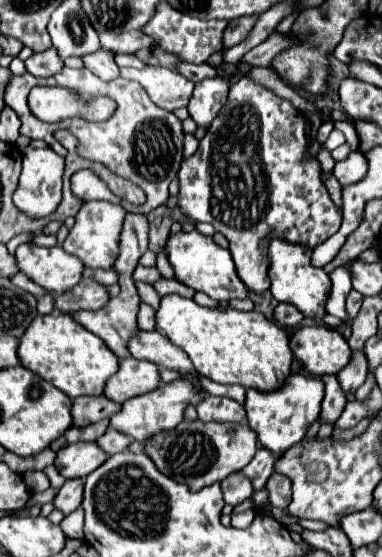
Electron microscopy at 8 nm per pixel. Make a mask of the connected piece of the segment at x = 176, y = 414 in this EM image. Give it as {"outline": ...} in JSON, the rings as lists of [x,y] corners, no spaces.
{"outline":[[[177,378],[169,384],[161,384],[159,388],[155,388],[149,394],[141,394],[135,396],[131,400],[127,400],[121,408],[121,412],[117,412],[115,416],[111,416],[111,426],[119,428],[119,432],[125,432],[127,436],[131,436],[133,440],[145,442],[165,430],[173,430],[185,416],[185,408],[187,406],[195,406],[199,404],[203,398],[207,396],[205,390],[197,390],[193,382]]]}

